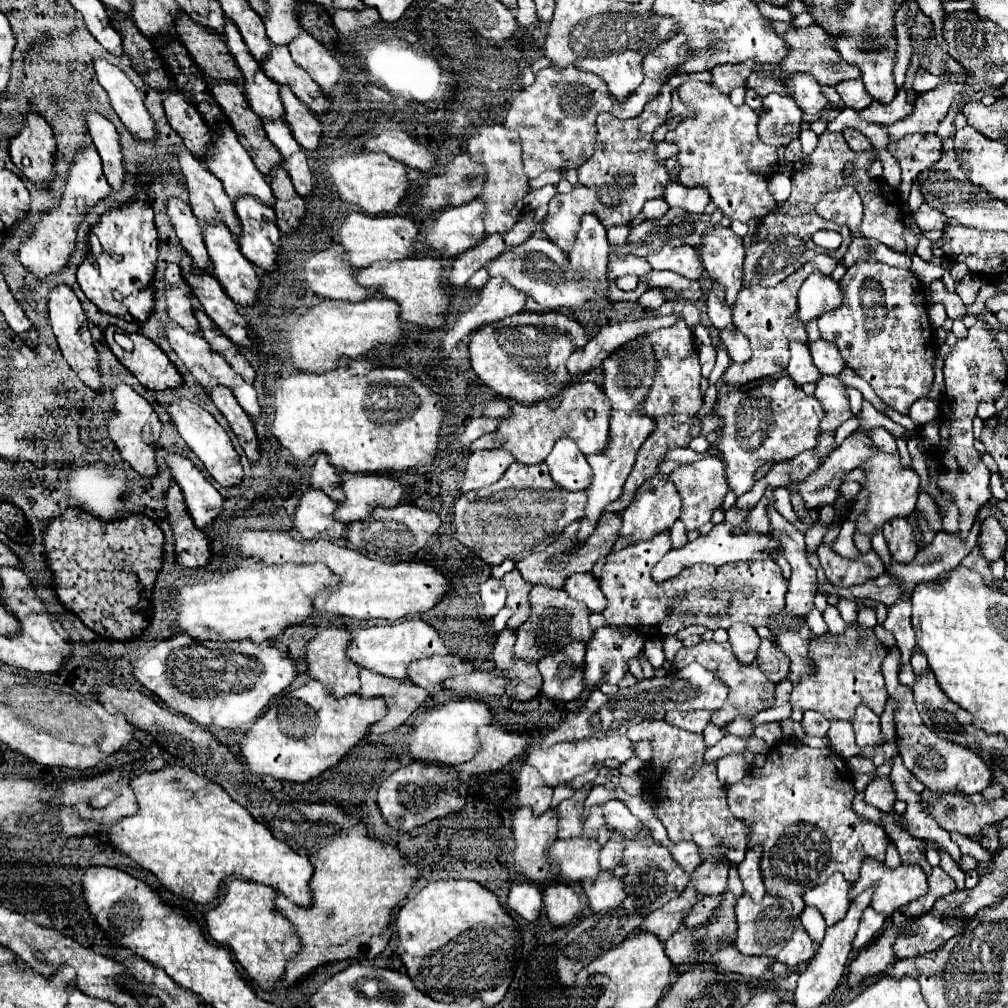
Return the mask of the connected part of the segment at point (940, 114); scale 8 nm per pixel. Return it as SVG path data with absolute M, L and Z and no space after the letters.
M945 82L929 92L919 94L915 100L913 114L887 128L889 138L903 138L903 134L915 134L915 132L935 132L937 124L945 118L957 94L961 94L963 90L965 84Z

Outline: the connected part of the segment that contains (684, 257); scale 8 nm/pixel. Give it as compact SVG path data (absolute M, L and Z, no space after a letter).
M663 246L645 256L653 270L673 270L687 278L701 278L701 264L697 260L697 252L691 246Z

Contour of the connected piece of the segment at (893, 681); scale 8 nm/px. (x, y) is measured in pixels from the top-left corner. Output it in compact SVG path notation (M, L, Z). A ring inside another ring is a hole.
M891 648L887 658L885 658L885 662L883 662L883 676L885 676L887 692L897 704L897 710L895 710L895 732L897 732L897 748L899 748L899 754L903 758L903 764L931 792L963 792L963 794L983 792L991 784L989 768L985 766L985 762L975 752L965 750L963 746L955 746L953 742L941 740L935 732L931 732L923 724L923 720L921 720L921 716L919 716L919 712L915 708L915 700L913 700L911 688L899 684L899 680L897 680L899 658L901 658L899 650Z

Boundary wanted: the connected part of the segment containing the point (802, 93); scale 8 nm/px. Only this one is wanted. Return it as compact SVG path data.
M795 74L795 78L787 80L787 88L805 114L821 114L829 106L821 84L811 74Z

